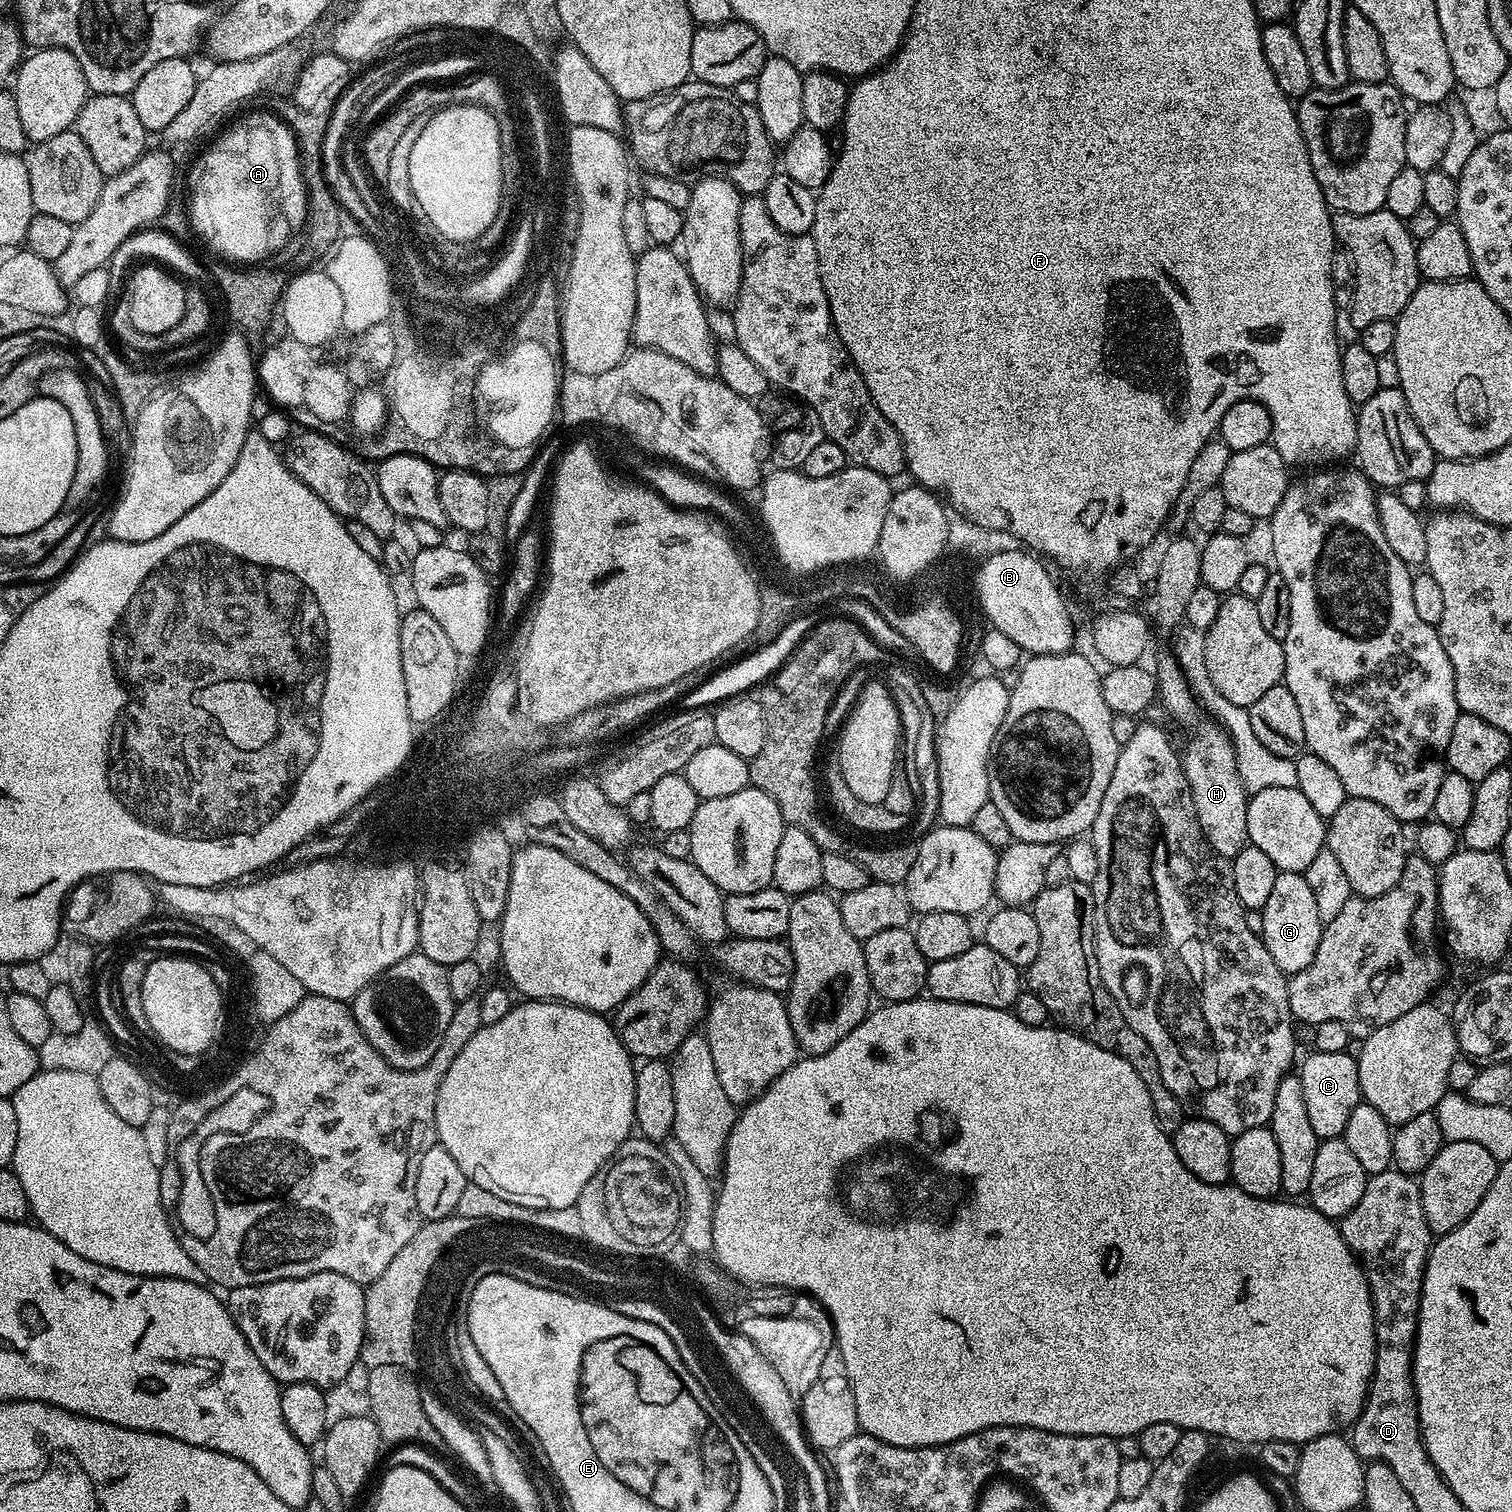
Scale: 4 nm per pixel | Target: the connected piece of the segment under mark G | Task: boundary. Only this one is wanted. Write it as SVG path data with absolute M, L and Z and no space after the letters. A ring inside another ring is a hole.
M1277 871L1274 878L1274 890L1266 906L1259 909L1262 918L1262 939L1270 958L1278 965L1278 970L1286 974L1301 972L1314 962L1322 925L1318 918L1318 905L1314 903L1314 893L1310 891L1310 882L1302 872Z

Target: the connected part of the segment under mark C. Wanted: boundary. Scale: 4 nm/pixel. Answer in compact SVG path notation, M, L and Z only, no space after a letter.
M1315 1050L1309 1052L1304 1065L1298 1068L1302 1095L1306 1101L1306 1114L1310 1118L1310 1127L1314 1129L1317 1138L1321 1141L1335 1140L1343 1137L1346 1122L1350 1122L1350 1114L1354 1114L1354 1106L1362 1102L1356 1058L1351 1051L1334 1054Z

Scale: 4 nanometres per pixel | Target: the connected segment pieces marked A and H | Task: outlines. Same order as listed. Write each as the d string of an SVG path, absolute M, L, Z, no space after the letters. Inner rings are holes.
M271 111L252 112L248 116L245 124L236 124L225 136L220 136L196 161L192 164L192 169L188 172L188 202L186 201L187 213L191 219L191 227L194 232L201 236L214 251L220 256L225 256L225 261L241 260L241 265L256 266L259 260L268 260L275 252L280 252L292 240L292 235L296 231L305 227L308 219L308 192L304 188L304 176L300 173L300 151L296 148L294 134L279 116Z
M1171 655L1161 658L1160 665L1154 668L1154 675L1159 707L1164 707L1178 723L1192 728L1188 746L1182 750L1182 763L1202 834L1219 856L1234 857L1248 843L1246 810L1249 792L1239 778L1235 750L1228 732L1215 719L1202 714L1201 703L1192 692L1178 661Z

